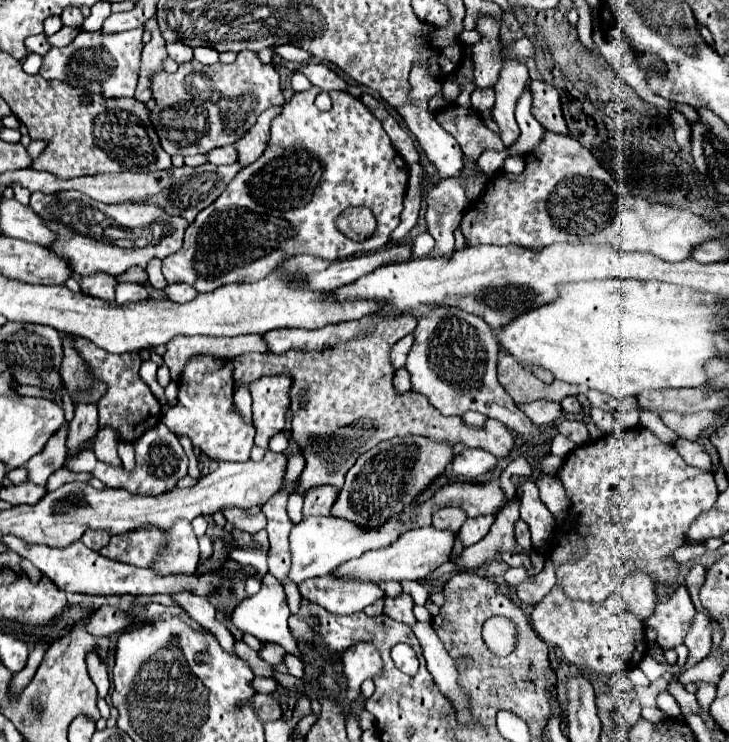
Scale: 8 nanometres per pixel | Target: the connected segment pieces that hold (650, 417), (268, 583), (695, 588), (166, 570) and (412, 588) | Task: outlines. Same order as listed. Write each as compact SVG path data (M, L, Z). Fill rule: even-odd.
M640 409L640 423L646 425L648 431L656 433L656 435L658 435L662 441L666 441L666 443L676 443L676 439L678 439L678 435L676 435L672 429L668 429L654 411L642 411L642 409Z
M266 573L262 577L262 589L260 593L248 597L246 601L240 603L238 609L234 609L232 613L232 623L242 631L242 633L250 633L254 637L258 637L260 641L272 641L282 645L288 653L292 653L294 657L301 659L300 649L294 643L294 639L290 639L290 629L288 629L288 617L290 617L290 609L288 609L288 601L286 601L286 593L284 593L284 585L272 577L270 573Z
M694 563L694 567L690 569L690 573L688 573L688 577L686 577L686 589L688 589L690 597L692 597L692 603L694 603L696 611L706 611L706 609L702 607L702 603L700 603L700 597L698 597L704 579L706 579L706 569L704 569L700 563Z
M178 519L172 527L164 529L164 549L150 569L156 575L192 575L198 567L198 559L198 537L194 535L190 521Z
M401 581L402 589L412 596L416 605L425 605L428 599L427 590L418 581Z

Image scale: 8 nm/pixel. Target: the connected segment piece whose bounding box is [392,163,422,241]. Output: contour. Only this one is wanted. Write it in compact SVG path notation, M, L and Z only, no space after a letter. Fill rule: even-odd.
M412 163L410 165L408 189L406 189L406 195L404 195L404 211L400 215L400 225L392 233L392 241L404 239L410 233L410 229L416 225L416 219L418 219L418 213L420 213L420 201L422 201L420 175L422 175L420 163Z

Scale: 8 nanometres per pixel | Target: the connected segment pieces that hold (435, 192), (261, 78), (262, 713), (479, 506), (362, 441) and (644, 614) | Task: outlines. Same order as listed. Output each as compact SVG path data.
M458 179L440 181L426 197L428 233L436 239L436 247L428 253L432 259L448 259L454 251L454 231L460 225L462 211L466 211L468 197Z
M252 51L238 53L232 65L202 65L192 59L172 75L166 71L154 73L150 83L152 99L156 101L150 121L168 155L204 155L216 147L234 145L250 131L264 109L284 103L278 71L272 63L262 65Z
M254 695L252 699L256 711L258 711L258 717L262 717L264 723L268 721L276 721L280 715L282 715L282 709L280 709L280 703L272 697L272 695Z
M492 479L486 485L470 485L470 483L450 483L442 489L438 489L438 493L428 499L426 503L418 505L416 511L416 521L412 523L414 529L416 527L424 527L430 525L430 517L436 509L454 505L454 507L462 507L462 511L468 517L478 517L478 515L488 515L494 513L494 509L502 507L504 503L504 493L500 489L500 481Z
M380 317L372 321L368 333L354 341L342 341L324 351L300 351L288 349L286 353L246 353L234 359L234 380L248 384L276 373L288 373L294 377L292 385L292 437L300 445L300 451L306 457L306 469L300 477L298 495L304 495L308 489L324 485L316 475L336 473L336 487L342 487L344 475L356 463L362 451L388 441L392 437L422 435L432 441L444 441L450 445L464 443L466 447L482 447L496 457L508 457L514 449L516 435L508 431L504 423L490 419L490 429L470 427L460 417L444 417L440 411L434 411L422 399L408 391L398 395L392 385L394 369L390 367L388 353L390 347L414 331L414 317Z
M634 575L634 587L622 587L620 595L626 603L626 609L634 613L640 621L646 621L648 617L654 615L654 607L658 603L656 593L654 593L654 583L646 579L646 575Z

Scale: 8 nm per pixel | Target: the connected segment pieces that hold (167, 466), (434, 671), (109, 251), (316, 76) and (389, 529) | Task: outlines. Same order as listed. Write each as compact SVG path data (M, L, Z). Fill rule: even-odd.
M164 423L154 425L152 429L146 431L146 435L136 439L134 451L136 451L136 465L132 471L126 471L122 465L112 467L104 461L98 461L94 451L86 451L86 455L78 455L78 459L74 459L74 463L66 463L64 467L70 471L90 473L110 489L126 489L126 491L138 493L138 495L162 495L166 491L172 491L176 487L176 483L188 473L188 457L186 457L182 445L178 443L178 437Z
M416 621L412 625L412 631L420 639L420 645L422 645L422 651L426 657L426 667L428 667L430 675L434 677L434 683L440 687L440 691L444 695L448 695L452 699L452 703L456 705L456 711L458 711L458 719L462 723L472 723L474 717L470 715L466 697L462 695L462 689L458 689L458 671L456 671L450 655L446 655L446 649L442 647L438 635L434 635L434 629L430 627L430 623L422 623L422 621Z
M62 191L54 195L30 195L30 207L46 221L46 225L58 235L58 243L52 245L52 251L66 257L72 265L74 275L94 275L98 271L120 277L130 267L142 267L146 269L146 263L154 257L164 259L172 253L176 253L182 247L184 231L188 227L188 221L180 215L168 215L158 205L148 203L100 203L94 199L88 199L88 195L82 195L78 191Z
M308 63L308 65L300 65L296 71L304 73L312 85L320 87L322 91L332 91L332 89L340 89L346 91L348 83L344 79L340 79L336 75L336 71L332 71L330 67L322 65L322 63Z
M416 503L406 507L406 511L402 513L402 521L390 519L390 523L382 525L382 529L374 529L374 531L362 531L360 527L354 527L354 523L346 523L344 519L338 519L338 517L304 517L290 531L292 567L290 567L288 579L294 585L298 585L306 579L328 575L338 565L346 563L350 559L356 559L370 549L380 549L380 547L394 543L394 539L398 539L398 535L402 535L406 531L406 525L412 521L414 507L416 507Z

